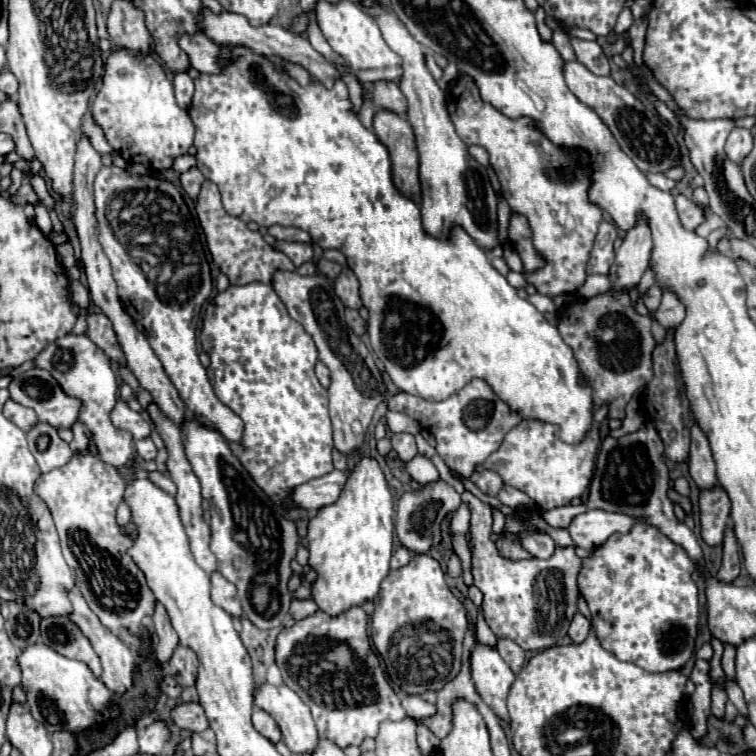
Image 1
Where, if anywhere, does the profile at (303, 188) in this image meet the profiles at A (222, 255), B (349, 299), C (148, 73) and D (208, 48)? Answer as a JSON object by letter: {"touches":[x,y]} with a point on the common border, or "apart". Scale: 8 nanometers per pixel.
{"A":{"touches":[222,203]},"B":{"touches":[359,285]},"C":{"touches":[193,126]},"D":{"touches":[213,73]}}

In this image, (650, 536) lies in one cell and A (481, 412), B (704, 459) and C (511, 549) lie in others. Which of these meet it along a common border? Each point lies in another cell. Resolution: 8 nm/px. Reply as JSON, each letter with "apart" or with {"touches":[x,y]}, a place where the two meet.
{"A":"apart","B":"apart","C":"apart"}

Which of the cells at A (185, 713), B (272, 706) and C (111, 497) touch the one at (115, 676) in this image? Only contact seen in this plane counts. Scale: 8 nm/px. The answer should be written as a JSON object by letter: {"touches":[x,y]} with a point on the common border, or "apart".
{"A":"apart","B":"apart","C":{"touches":[100,619]}}

